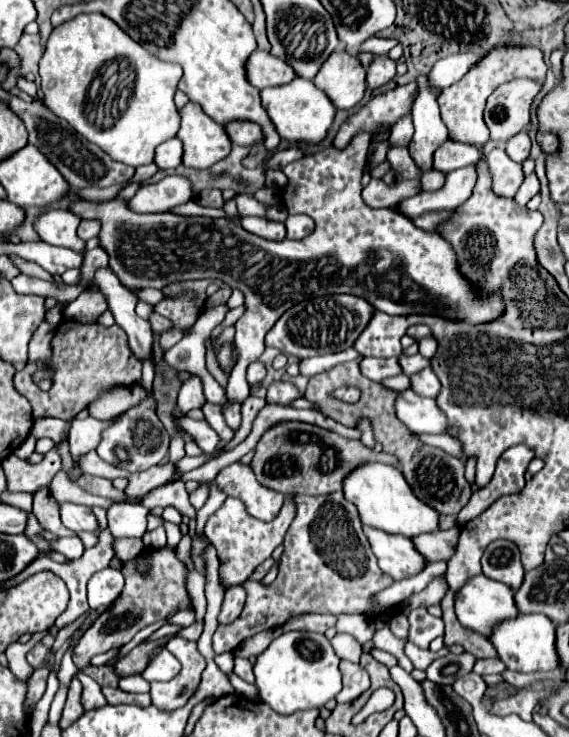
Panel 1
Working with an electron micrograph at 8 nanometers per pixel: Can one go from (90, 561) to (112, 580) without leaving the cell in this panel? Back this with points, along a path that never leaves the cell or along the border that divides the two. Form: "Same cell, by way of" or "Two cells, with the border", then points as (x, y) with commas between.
Two cells, with the border (90, 611), (89, 603), (87, 600), (88, 583), (90, 582), (90, 579), (96, 573), (98, 573), (98, 571), (102, 571), (102, 569), (109, 567)

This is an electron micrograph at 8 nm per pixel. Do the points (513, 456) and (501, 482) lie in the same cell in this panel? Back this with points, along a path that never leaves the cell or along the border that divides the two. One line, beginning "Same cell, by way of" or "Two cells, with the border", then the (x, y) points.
Same cell, by way of (498, 477)

